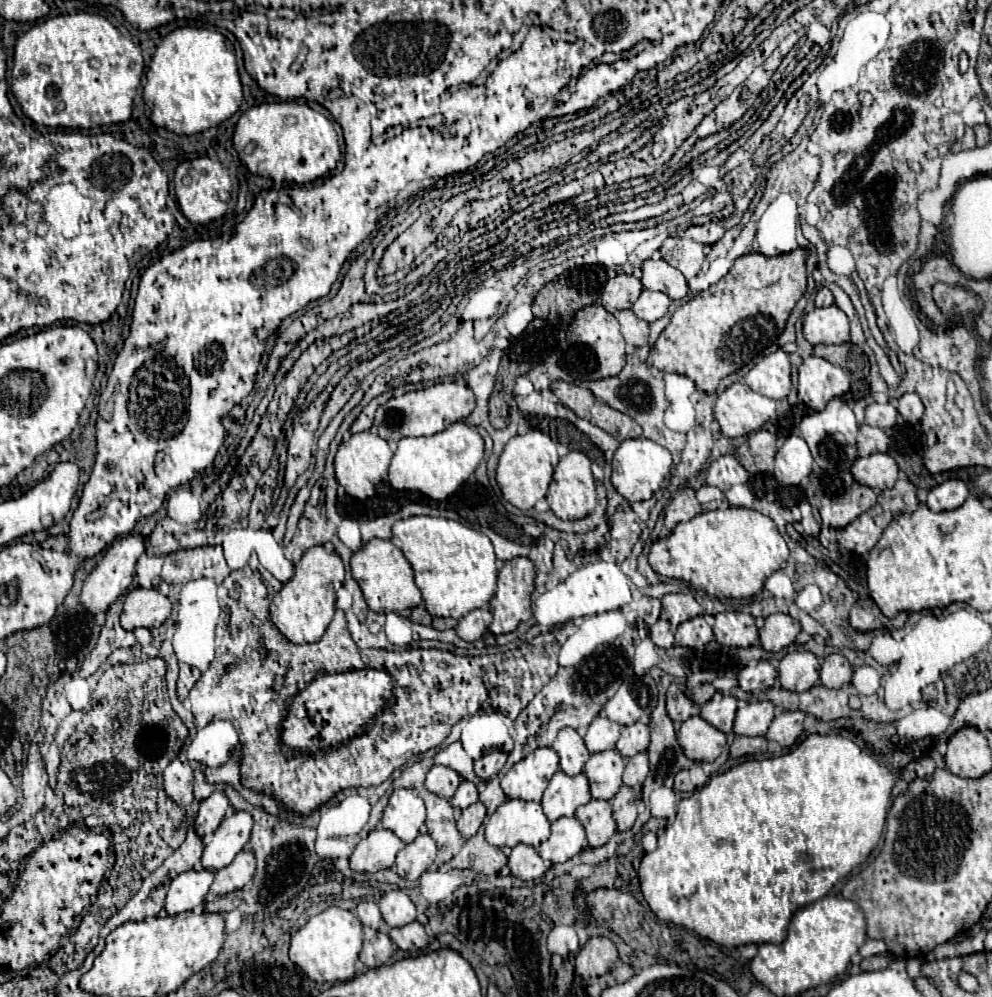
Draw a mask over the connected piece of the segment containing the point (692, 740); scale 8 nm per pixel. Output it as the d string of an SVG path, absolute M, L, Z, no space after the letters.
M692 716L678 728L678 742L690 760L714 762L726 746L726 734L710 726L704 718Z

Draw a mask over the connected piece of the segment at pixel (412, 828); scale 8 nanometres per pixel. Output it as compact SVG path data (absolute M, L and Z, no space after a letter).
M396 788L384 808L382 826L390 828L402 842L412 842L426 820L424 800L410 788Z

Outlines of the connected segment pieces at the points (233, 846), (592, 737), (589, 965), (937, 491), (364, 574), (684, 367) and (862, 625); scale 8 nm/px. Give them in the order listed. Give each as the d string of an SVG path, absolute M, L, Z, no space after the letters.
M234 812L222 820L212 840L204 848L202 864L210 870L220 870L228 866L234 856L248 844L254 818L248 812Z
M600 714L588 726L584 742L586 742L586 748L594 754L594 752L604 752L614 748L618 742L618 736L620 736L620 724Z
M590 938L576 956L576 974L584 980L606 974L618 962L618 952L608 938Z
M946 480L940 486L930 490L926 504L932 512L954 510L954 508L962 506L968 496L970 496L970 492L962 480Z
M370 540L366 542L358 552L350 558L352 576L362 588L362 594L366 598L366 604L376 614L390 614L390 612L404 612L412 610L422 602L422 596L414 584L414 572L410 564L406 564L406 558L402 556L402 550L394 546L390 540Z
M804 248L774 258L758 254L740 256L720 282L672 314L668 326L652 346L646 364L662 372L688 376L698 390L714 394L724 376L736 372L778 340L792 308L806 290L804 262Z
M872 598L858 600L850 610L850 624L852 628L866 632L866 630L880 630L886 628L894 630L904 626L908 619L907 612L900 612L896 617L890 619L880 612L876 602Z

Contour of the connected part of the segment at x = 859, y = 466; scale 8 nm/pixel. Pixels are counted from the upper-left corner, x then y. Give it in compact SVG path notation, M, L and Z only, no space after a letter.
M880 452L870 454L866 458L856 458L850 470L854 480L858 480L858 484L866 484L878 490L892 488L894 482L898 480L898 466L894 458Z

